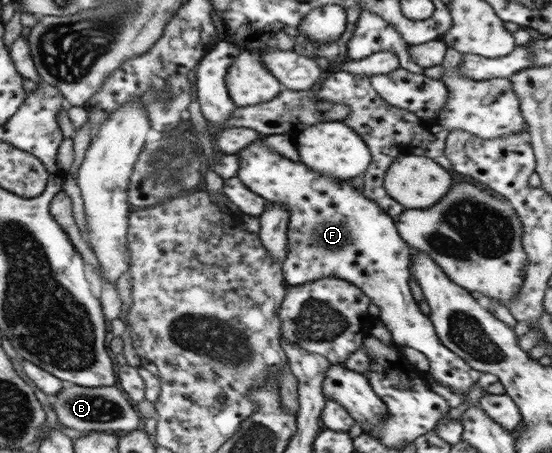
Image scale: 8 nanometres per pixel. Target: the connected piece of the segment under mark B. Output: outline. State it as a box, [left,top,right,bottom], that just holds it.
[49,382,144,434]

